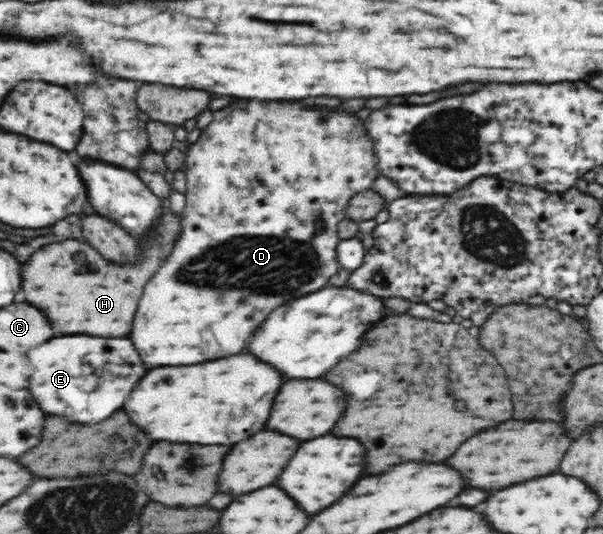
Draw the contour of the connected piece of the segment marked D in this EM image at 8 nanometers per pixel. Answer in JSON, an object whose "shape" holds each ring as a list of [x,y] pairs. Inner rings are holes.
{"shape":[[[236,100],[236,102],[230,102],[223,108],[220,108],[217,111],[213,112],[214,119],[205,129],[202,129],[201,136],[198,141],[188,149],[188,152],[185,153],[185,162],[187,169],[185,170],[186,176],[186,192],[184,192],[185,196],[185,206],[183,211],[181,212],[182,217],[182,234],[179,235],[178,242],[176,242],[176,246],[174,246],[174,250],[172,250],[172,254],[168,258],[166,258],[165,262],[158,268],[158,274],[148,282],[148,286],[146,286],[146,290],[144,290],[144,296],[142,296],[142,300],[138,302],[138,314],[136,314],[136,320],[134,320],[134,330],[132,330],[132,334],[130,334],[130,340],[134,340],[134,346],[136,346],[136,350],[144,356],[144,362],[148,364],[148,366],[190,366],[190,364],[198,364],[198,362],[210,362],[210,360],[214,360],[214,358],[226,358],[226,356],[234,356],[234,354],[242,354],[242,352],[246,352],[246,342],[250,342],[250,334],[254,334],[254,330],[258,330],[258,326],[262,326],[262,322],[266,322],[266,314],[270,314],[270,306],[282,306],[282,304],[286,305],[290,302],[290,298],[302,298],[303,295],[312,294],[314,291],[322,290],[322,288],[330,285],[330,280],[332,280],[332,276],[334,274],[338,274],[338,270],[342,269],[342,265],[340,265],[340,259],[338,259],[338,244],[341,241],[340,235],[338,235],[338,224],[347,218],[346,216],[346,208],[348,206],[348,202],[350,202],[350,198],[354,198],[354,195],[360,194],[364,190],[372,189],[372,184],[374,184],[374,180],[380,176],[380,172],[378,170],[378,157],[375,156],[374,152],[374,141],[371,140],[370,136],[367,136],[366,127],[364,127],[364,120],[361,120],[356,116],[355,113],[348,112],[332,112],[332,110],[328,110],[328,108],[318,108],[316,104],[314,106],[308,106],[308,104],[302,104],[302,102],[260,102],[260,100]],[[332,114],[338,114],[338,116],[344,116],[346,120],[320,120],[320,118],[324,118],[324,116],[332,116]],[[306,120],[310,122],[314,122],[314,120],[318,120],[318,124],[322,126],[322,134],[332,134],[332,136],[298,136],[296,132],[298,132],[298,126],[302,126],[302,122],[304,122],[304,126],[306,126]],[[234,288],[238,288],[238,290],[252,290],[252,292],[256,292],[256,294],[266,294],[266,296],[234,296]]]}

